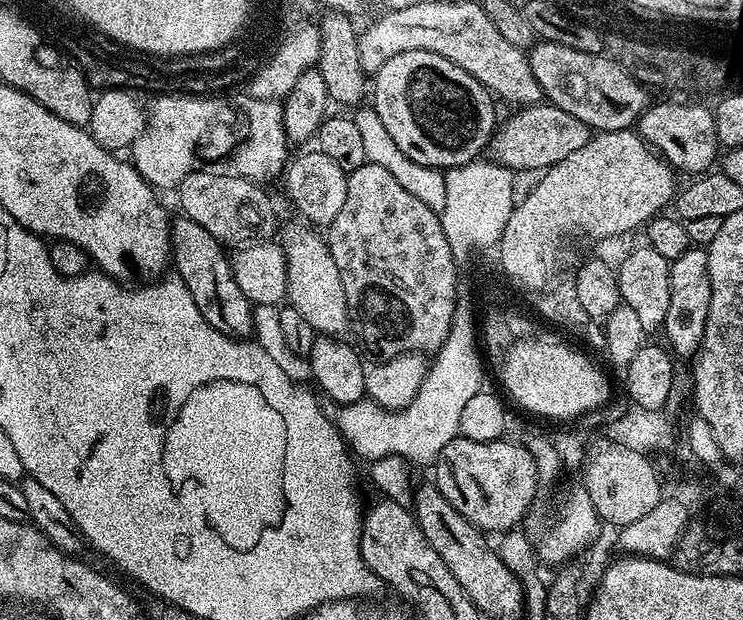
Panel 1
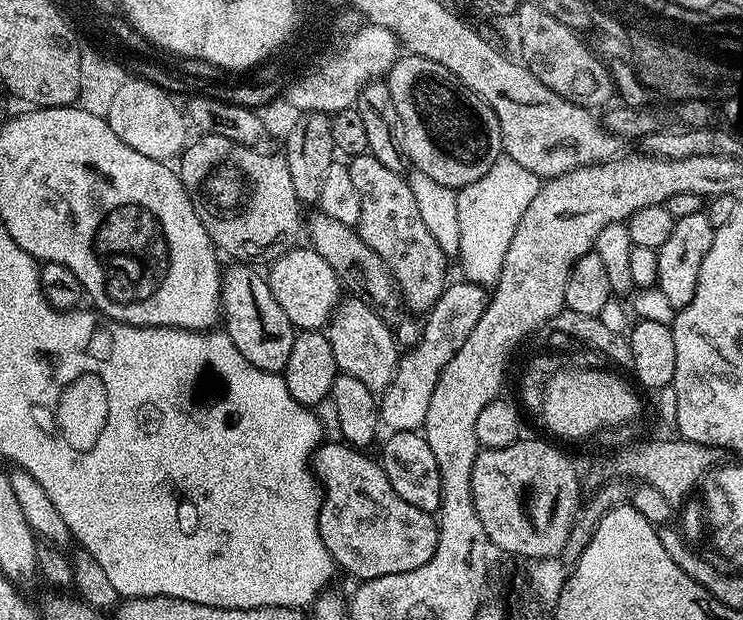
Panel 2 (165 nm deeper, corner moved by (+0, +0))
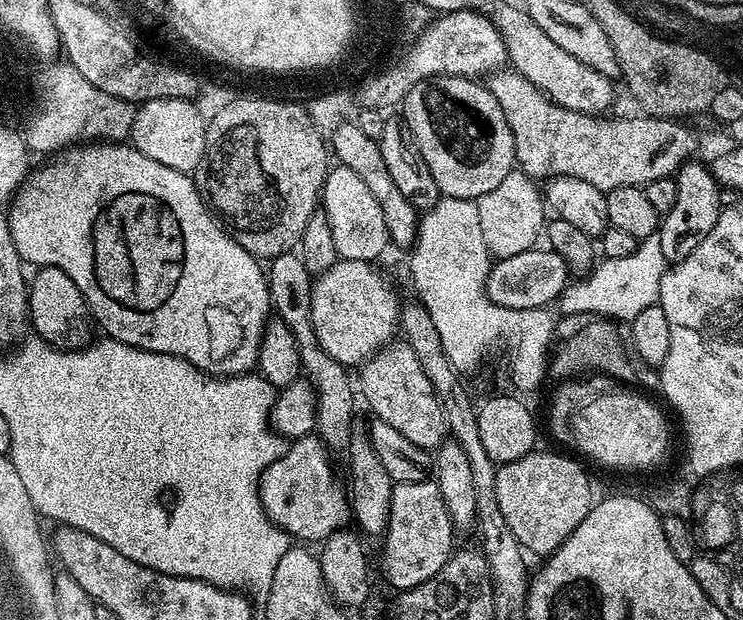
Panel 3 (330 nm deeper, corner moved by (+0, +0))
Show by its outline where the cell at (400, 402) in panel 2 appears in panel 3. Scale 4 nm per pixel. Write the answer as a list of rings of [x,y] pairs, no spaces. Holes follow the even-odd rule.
[[[537,246],[496,260],[487,276],[486,295],[488,300],[504,309],[536,309],[551,305],[551,301],[557,301],[569,280],[570,269],[562,256],[552,249]]]

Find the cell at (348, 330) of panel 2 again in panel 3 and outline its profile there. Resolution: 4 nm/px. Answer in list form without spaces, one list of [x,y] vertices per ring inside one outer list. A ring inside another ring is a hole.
[[[389,342],[364,361],[358,380],[358,392],[364,395],[368,408],[375,419],[394,426],[398,434],[410,438],[414,446],[435,450],[445,443],[449,435],[447,418],[444,416],[443,402],[435,392],[418,357],[405,342]]]

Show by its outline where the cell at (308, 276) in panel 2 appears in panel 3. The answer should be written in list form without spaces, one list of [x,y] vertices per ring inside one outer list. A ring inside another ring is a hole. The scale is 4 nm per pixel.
[[[337,259],[330,270],[315,277],[310,298],[310,318],[314,322],[314,334],[334,358],[345,366],[363,365],[397,335],[402,301],[396,297],[392,284],[366,260]]]

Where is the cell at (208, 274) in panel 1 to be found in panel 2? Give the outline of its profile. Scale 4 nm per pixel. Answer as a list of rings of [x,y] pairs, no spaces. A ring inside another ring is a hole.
[[[236,262],[233,268],[225,267],[220,278],[220,310],[222,328],[238,346],[238,354],[246,358],[258,370],[283,373],[286,358],[290,358],[290,346],[294,346],[297,329],[292,327],[286,310],[278,306],[278,298],[270,290],[267,279],[255,272],[255,267]]]

